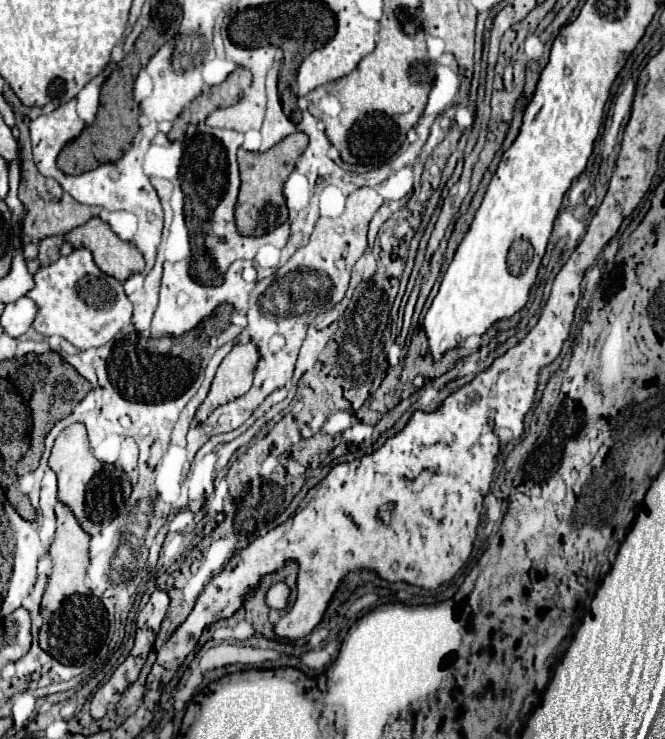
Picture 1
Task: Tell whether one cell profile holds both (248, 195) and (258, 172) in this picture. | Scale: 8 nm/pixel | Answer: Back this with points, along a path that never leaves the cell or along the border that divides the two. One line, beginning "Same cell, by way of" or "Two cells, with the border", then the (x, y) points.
Same cell, by way of (255, 184)

